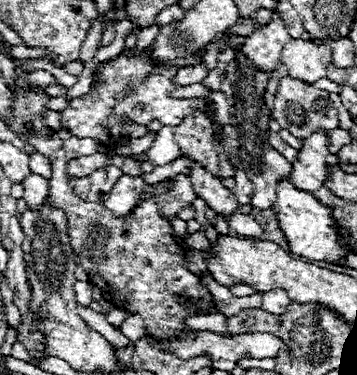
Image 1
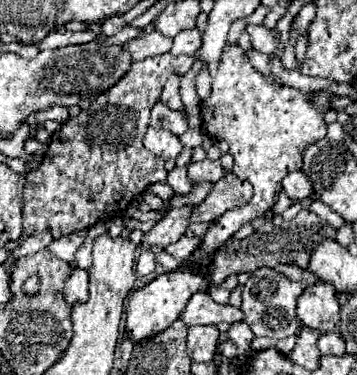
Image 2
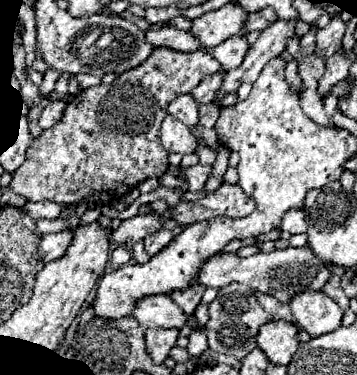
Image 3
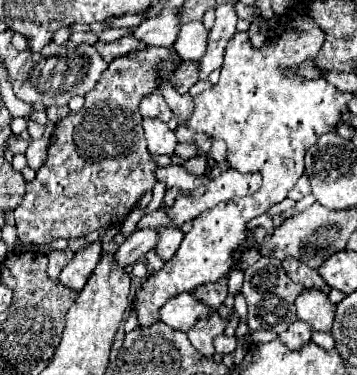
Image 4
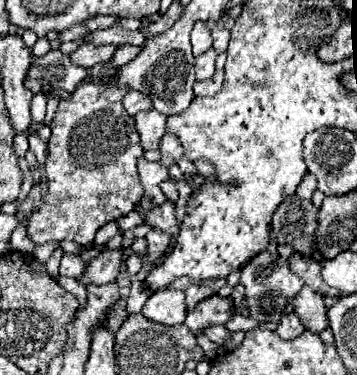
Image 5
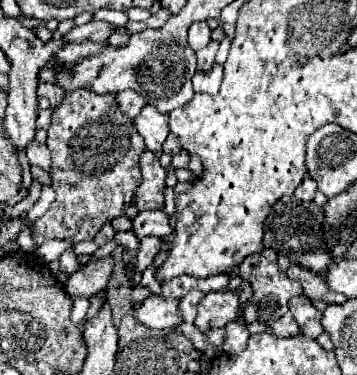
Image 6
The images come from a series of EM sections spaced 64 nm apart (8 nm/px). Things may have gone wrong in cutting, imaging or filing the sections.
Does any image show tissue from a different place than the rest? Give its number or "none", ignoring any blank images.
none

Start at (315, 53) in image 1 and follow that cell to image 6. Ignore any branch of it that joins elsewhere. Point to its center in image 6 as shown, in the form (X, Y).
(309, 318)

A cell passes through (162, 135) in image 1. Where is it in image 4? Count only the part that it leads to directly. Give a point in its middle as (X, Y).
(176, 176)

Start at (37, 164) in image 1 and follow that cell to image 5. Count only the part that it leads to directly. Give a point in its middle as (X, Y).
(201, 36)

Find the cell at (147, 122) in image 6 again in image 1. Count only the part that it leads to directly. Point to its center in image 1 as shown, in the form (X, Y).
(125, 192)

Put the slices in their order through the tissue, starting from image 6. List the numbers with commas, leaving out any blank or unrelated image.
6, 5, 4, 3, 2, 1

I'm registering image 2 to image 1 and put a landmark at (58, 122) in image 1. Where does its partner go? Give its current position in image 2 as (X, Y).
(227, 58)

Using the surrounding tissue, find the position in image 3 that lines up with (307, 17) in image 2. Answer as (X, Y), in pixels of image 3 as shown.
(351, 59)

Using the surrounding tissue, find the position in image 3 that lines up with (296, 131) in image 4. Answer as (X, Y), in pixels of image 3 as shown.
(307, 167)

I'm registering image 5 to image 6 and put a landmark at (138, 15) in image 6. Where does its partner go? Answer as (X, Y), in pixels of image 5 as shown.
(143, 19)

